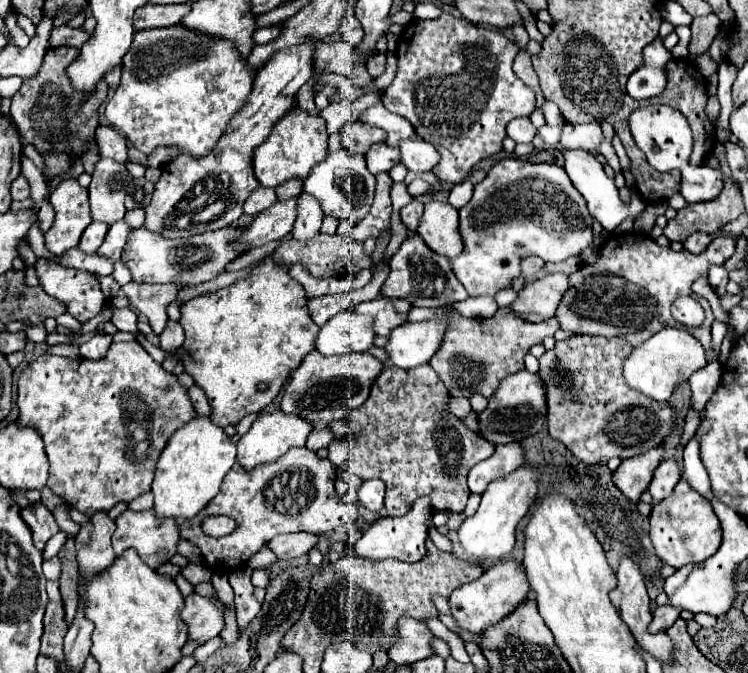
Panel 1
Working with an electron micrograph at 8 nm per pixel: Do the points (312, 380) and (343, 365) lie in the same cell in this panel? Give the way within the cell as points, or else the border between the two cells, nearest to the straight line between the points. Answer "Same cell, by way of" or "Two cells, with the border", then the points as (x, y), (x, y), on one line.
Same cell, by way of (327, 373)

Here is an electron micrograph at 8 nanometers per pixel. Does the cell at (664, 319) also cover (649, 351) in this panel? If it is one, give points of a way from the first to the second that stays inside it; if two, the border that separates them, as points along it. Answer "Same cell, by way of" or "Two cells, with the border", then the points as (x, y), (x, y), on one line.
Two cells, with the border (634, 347), (641, 346), (644, 342), (647, 342), (656, 332), (677, 325)

